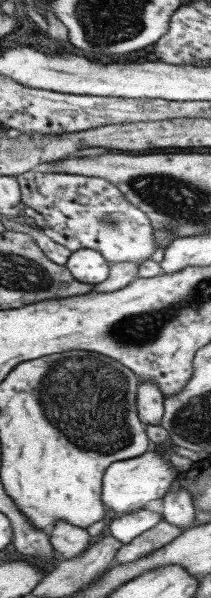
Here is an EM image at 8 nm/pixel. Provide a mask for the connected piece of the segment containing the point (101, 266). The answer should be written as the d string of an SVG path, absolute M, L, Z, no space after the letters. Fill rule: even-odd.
M88 248L72 252L65 267L80 283L95 285L109 276L111 266L98 251Z

